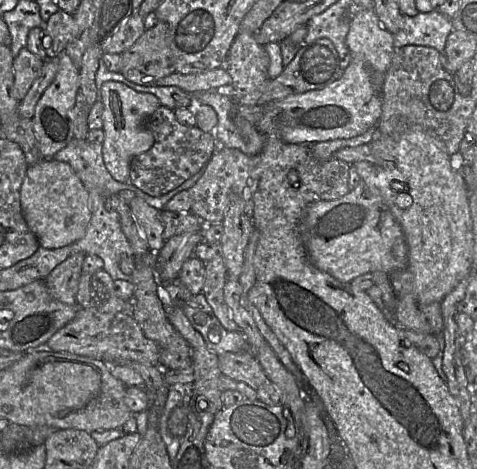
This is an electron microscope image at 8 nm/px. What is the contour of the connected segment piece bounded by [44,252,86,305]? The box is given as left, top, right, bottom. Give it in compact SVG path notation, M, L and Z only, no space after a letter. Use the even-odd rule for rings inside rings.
M84 252L69 256L44 279L50 294L58 301L77 305L76 294L85 256Z

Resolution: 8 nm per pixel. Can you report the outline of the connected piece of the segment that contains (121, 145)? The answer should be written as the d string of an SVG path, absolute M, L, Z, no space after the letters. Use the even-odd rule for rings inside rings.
M114 81L102 84L101 100L104 105L102 129L104 164L115 180L128 183L132 159L148 151L154 144L153 133L147 127L147 121L161 103L153 94L137 92L125 84Z

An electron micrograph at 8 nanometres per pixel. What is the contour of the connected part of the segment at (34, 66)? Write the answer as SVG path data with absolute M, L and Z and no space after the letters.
M27 47L21 49L13 59L14 97L24 99L32 84L40 75L45 61L31 53Z

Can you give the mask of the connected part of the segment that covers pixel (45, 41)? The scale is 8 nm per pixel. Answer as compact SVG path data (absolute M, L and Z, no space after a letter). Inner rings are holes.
M62 10L57 11L49 18L41 41L47 59L52 59L58 57L61 53L65 53L68 42L75 34L75 25L73 15Z

